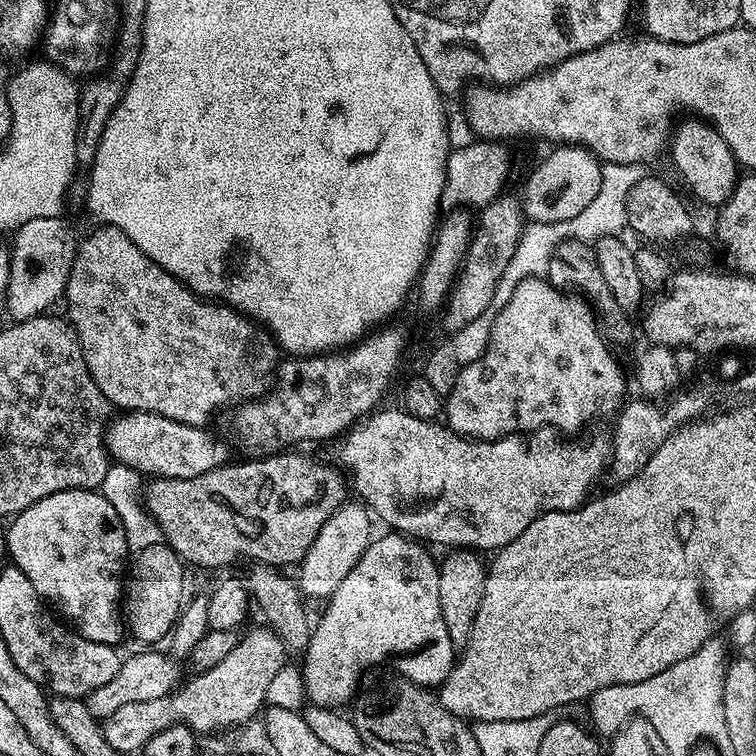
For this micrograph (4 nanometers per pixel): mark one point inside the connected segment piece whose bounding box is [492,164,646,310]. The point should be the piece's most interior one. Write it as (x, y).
(606, 216)

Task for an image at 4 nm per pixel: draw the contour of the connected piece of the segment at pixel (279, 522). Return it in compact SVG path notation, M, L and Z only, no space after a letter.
M288 450L263 458L244 458L241 464L229 462L206 474L198 474L198 478L156 478L147 485L142 503L161 528L163 543L175 551L185 565L220 568L223 564L244 559L258 564L296 566L310 550L314 538L318 538L318 530L322 530L326 518L330 518L330 514L334 514L334 510L338 510L346 500L346 480L335 467L323 468L296 452L299 451Z

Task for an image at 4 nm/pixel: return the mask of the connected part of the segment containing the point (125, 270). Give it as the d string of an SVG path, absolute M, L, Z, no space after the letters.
M96 226L96 229L85 240L81 239L77 243L76 256L72 260L72 269L68 275L68 285L64 291L63 299L68 300L66 319L73 330L76 331L76 337L82 350L82 358L86 362L98 390L102 390L102 394L113 409L127 410L129 412L153 412L162 418L170 418L174 422L182 422L199 428L207 425L207 420L223 404L229 403L228 405L231 405L242 397L259 399L267 393L268 385L266 386L265 377L278 364L279 347L270 344L270 347L262 354L255 354L257 325L249 317L237 312L235 308L228 307L223 302L216 303L205 300L204 297L191 292L184 283L174 279L166 270L162 270L162 266L158 266L153 260L146 258L146 254L142 254L142 250L138 250L138 246L134 246L134 242L130 242L130 238L126 238L126 234L122 234L122 230L107 226Z

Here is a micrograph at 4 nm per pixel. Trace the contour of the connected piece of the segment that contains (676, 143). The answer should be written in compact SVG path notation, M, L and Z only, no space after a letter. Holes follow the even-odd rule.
M684 118L673 127L670 137L670 153L672 164L684 184L700 200L719 206L728 201L736 188L738 165L736 155L726 146L726 138L718 134L718 130L706 120ZM684 120L684 121L682 121ZM737 171L737 172L736 172Z

